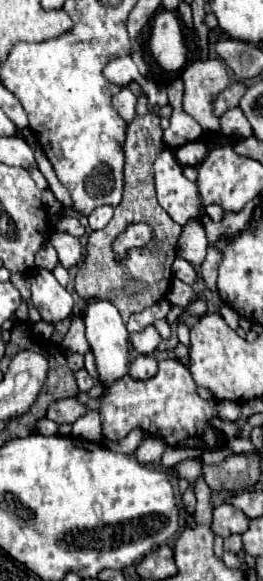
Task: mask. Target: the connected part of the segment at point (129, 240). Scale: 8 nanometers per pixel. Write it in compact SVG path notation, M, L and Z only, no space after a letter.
M132 224L126 228L126 232L122 236L118 236L118 240L114 242L114 252L122 258L126 256L128 248L134 246L144 246L148 244L152 238L152 230L148 228L148 224Z

